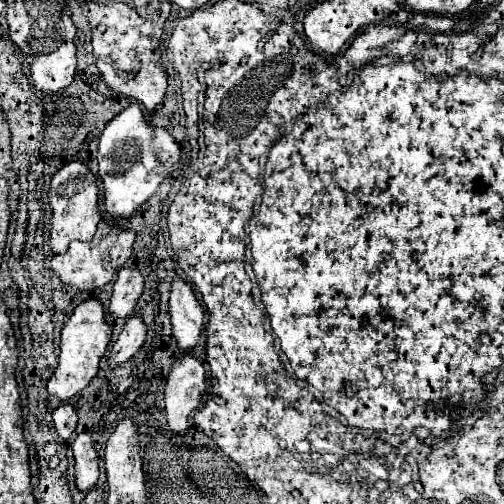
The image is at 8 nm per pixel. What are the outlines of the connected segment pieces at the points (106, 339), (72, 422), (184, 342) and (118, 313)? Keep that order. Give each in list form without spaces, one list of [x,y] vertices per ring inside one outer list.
[[[87,300],[79,304],[71,318],[67,320],[63,332],[61,332],[61,354],[59,354],[59,364],[51,378],[47,380],[47,390],[49,394],[57,396],[61,402],[67,402],[75,394],[79,394],[89,380],[97,374],[99,370],[99,360],[103,358],[107,346],[111,342],[111,326],[105,322],[103,306],[97,300]]]
[[[61,404],[57,410],[53,410],[53,424],[57,434],[63,440],[69,440],[75,426],[77,426],[77,412],[73,410],[71,404]]]
[[[175,278],[169,298],[169,314],[173,324],[173,336],[181,352],[191,354],[199,344],[205,328],[205,312],[197,302],[191,286],[183,278]]]
[[[121,268],[109,300],[111,320],[131,318],[141,292],[143,292],[143,276],[133,268]]]

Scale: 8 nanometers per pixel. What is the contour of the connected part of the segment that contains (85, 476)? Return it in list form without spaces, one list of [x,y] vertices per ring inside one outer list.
[[[79,434],[73,440],[73,456],[75,456],[75,486],[81,492],[89,492],[99,476],[99,466],[97,466],[99,458],[87,434]]]

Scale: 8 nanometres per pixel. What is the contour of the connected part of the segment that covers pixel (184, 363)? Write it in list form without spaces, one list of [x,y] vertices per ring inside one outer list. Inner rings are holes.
[[[181,356],[171,366],[165,384],[165,414],[175,436],[187,434],[189,416],[203,404],[205,370],[193,356]]]

